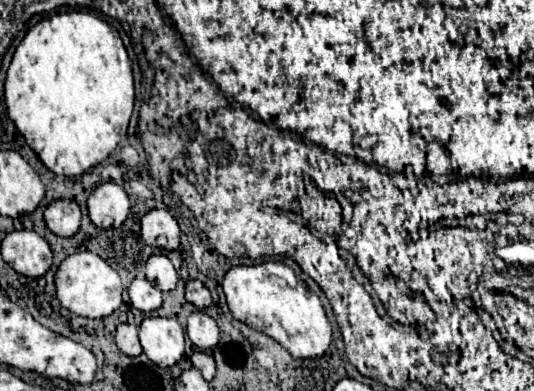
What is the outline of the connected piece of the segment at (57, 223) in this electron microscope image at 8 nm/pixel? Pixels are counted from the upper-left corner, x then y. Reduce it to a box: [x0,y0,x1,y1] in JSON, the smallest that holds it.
[44,200,80,236]

